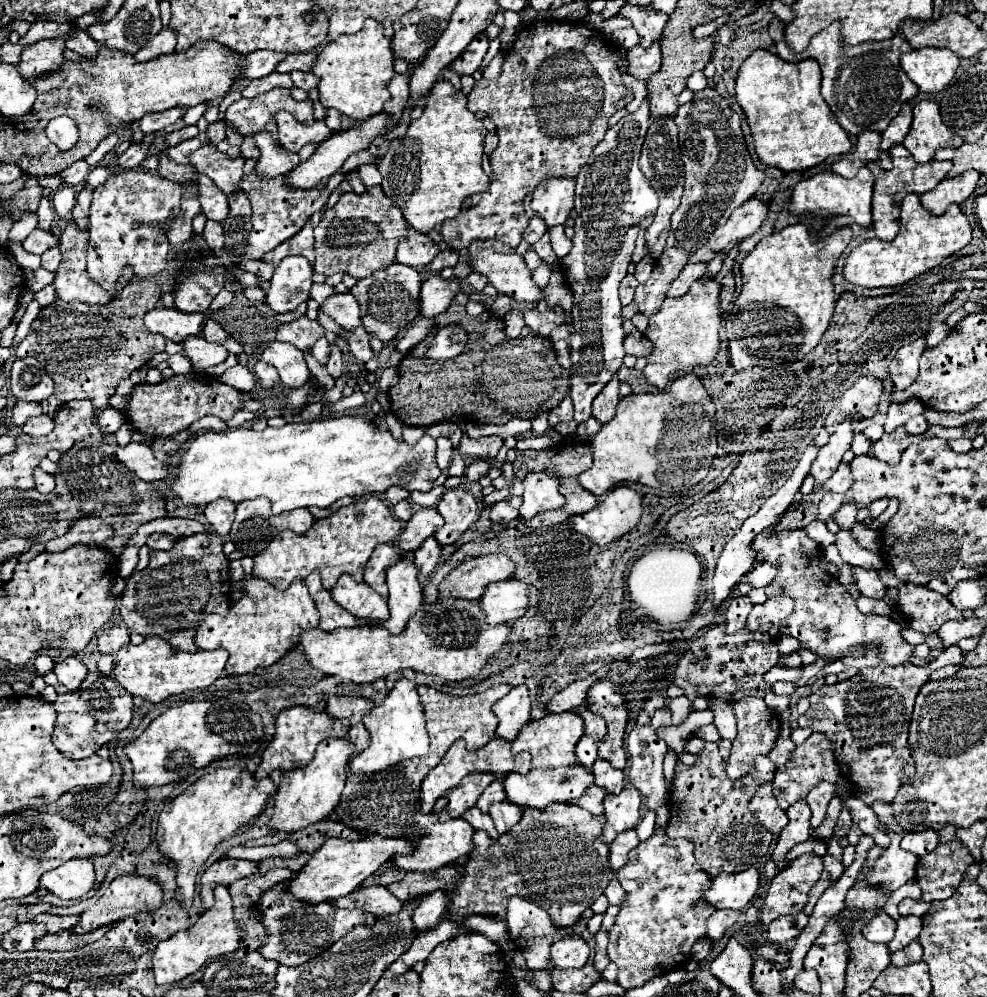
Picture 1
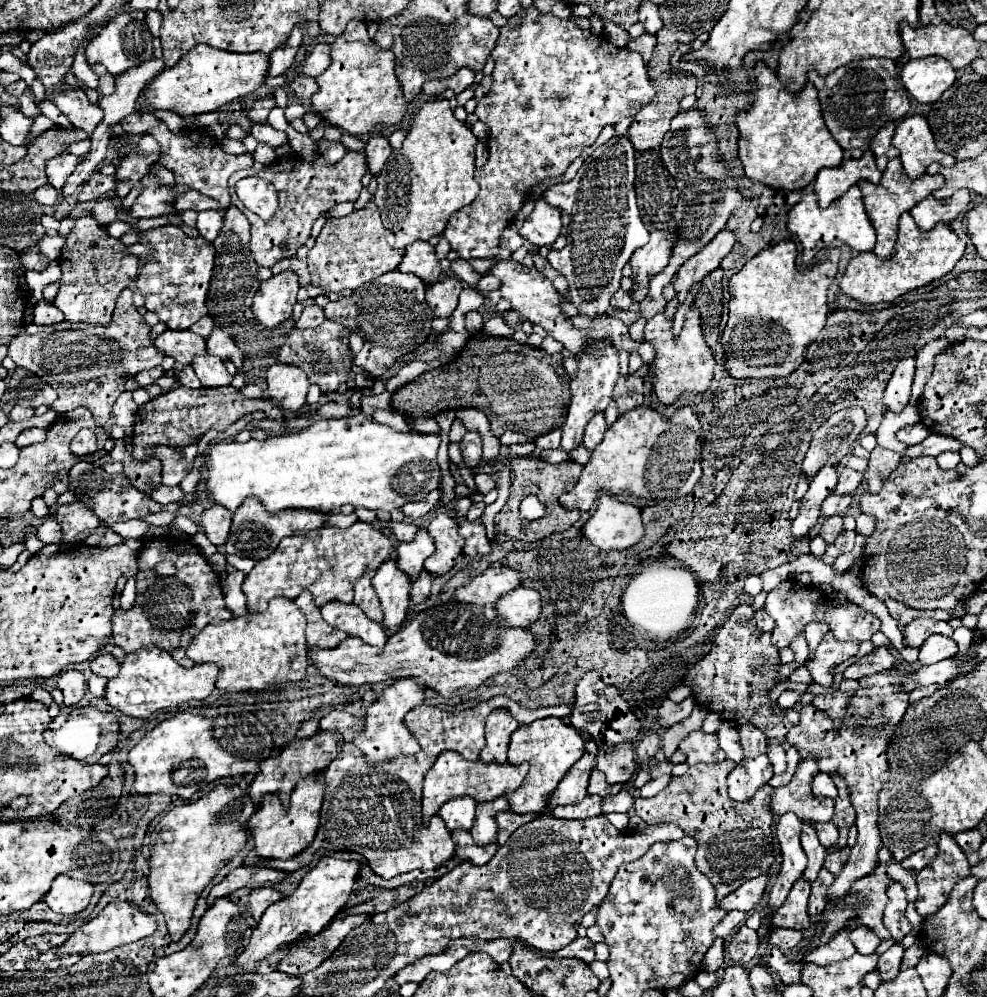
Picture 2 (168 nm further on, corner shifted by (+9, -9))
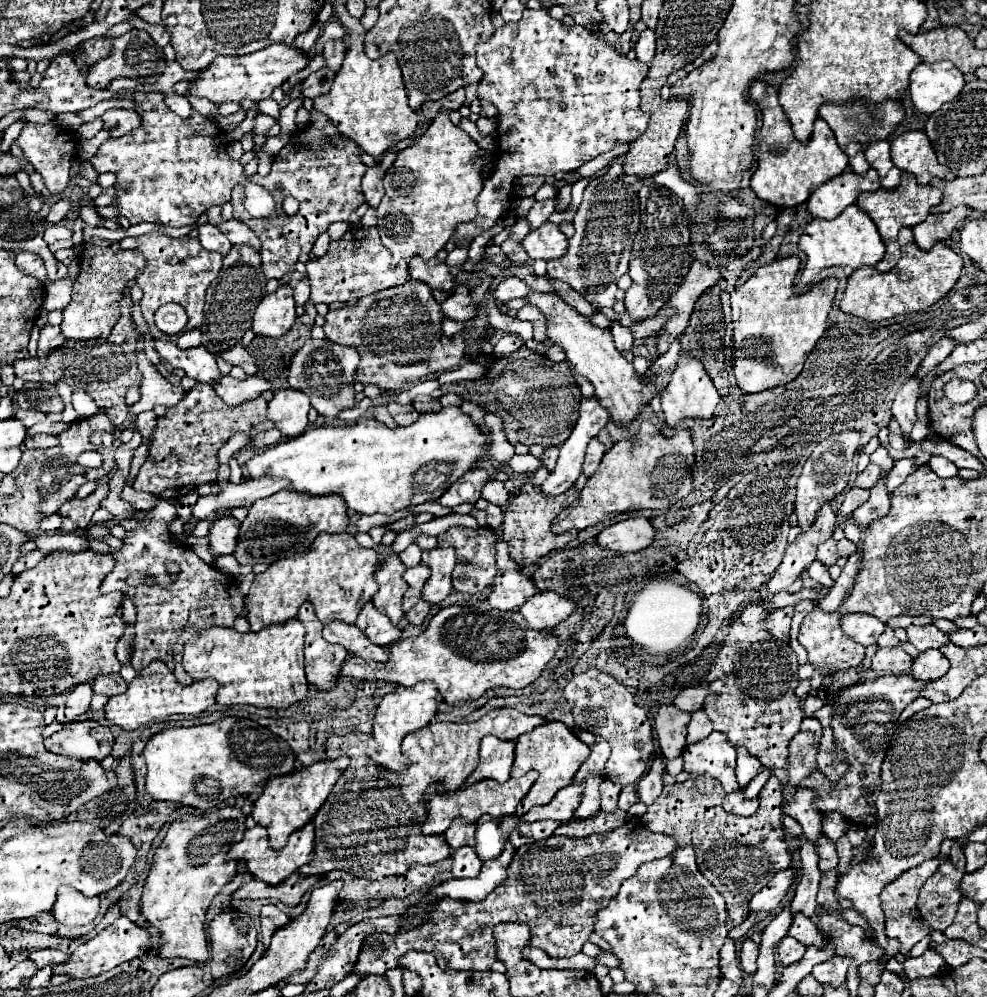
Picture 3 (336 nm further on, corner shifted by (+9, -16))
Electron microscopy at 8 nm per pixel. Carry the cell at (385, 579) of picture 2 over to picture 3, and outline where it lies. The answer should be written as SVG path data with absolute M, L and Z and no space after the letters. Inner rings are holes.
M396 554L384 556L384 560L374 572L376 582L380 584L380 590L374 594L372 604L376 606L376 610L388 616L394 624L398 624L398 620L404 616L402 596L408 590L408 584L402 578L404 572L406 572L406 566L400 562Z

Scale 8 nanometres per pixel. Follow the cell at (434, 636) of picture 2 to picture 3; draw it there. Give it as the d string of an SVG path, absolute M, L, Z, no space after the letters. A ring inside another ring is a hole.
M450 606L442 608L426 626L426 630L416 638L398 640L390 646L390 660L388 662L374 662L350 656L342 666L342 676L358 678L358 680L384 680L394 682L400 686L414 686L416 682L430 680L438 686L444 702L450 706L458 706L462 702L478 700L486 690L496 686L506 688L526 688L538 680L546 664L554 658L560 646L560 638L554 636L550 630L532 630L528 628L526 620L518 612L502 612L494 608L474 608L474 606Z

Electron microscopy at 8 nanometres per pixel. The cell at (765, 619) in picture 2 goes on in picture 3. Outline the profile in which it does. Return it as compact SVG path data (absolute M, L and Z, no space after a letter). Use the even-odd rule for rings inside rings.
M786 606L780 610L774 610L768 614L766 618L766 628L768 632L778 638L778 640L788 640L790 638L790 622L794 616L794 606Z

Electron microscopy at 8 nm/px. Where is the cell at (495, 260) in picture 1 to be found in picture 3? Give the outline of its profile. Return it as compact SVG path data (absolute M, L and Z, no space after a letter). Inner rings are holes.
M532 292L526 298L526 302L538 306L546 314L548 338L564 348L566 358L572 364L572 368L596 388L596 398L610 412L612 420L616 424L620 424L624 428L630 426L630 422L640 414L640 410L646 404L650 404L650 400L654 396L658 396L666 388L666 384L670 382L670 376L676 368L676 360L680 354L678 340L674 340L670 350L664 356L656 358L644 374L638 375L634 372L632 364L626 362L626 358L616 350L610 330L602 330L602 328L592 326L590 320L586 320L582 314L578 314L574 308L570 308L558 294Z

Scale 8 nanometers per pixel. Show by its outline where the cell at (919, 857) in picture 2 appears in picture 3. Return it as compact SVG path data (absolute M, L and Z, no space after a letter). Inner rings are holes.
M938 858L926 860L906 872L902 872L902 876L898 876L894 882L890 882L880 894L880 902L882 902L882 910L884 910L884 918L886 918L886 936L900 940L900 954L904 954L904 956L912 950L912 946L916 942L920 942L924 936L928 936L932 932L932 928L922 920L922 916L914 916L912 912L918 908L916 904L918 904L920 888L938 870L938 866L940 866Z

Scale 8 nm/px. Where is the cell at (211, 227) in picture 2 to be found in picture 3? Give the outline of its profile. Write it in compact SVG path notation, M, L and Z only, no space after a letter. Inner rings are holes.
M200 224L196 228L198 228L198 240L200 240L202 248L216 250L222 256L226 256L232 250L232 244L226 240L226 236L222 236L218 226L214 226L214 224Z

